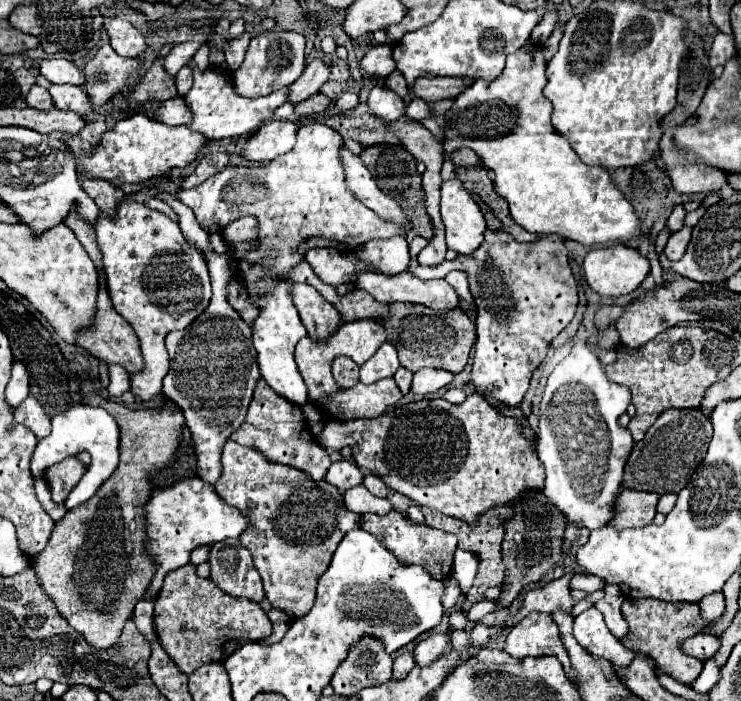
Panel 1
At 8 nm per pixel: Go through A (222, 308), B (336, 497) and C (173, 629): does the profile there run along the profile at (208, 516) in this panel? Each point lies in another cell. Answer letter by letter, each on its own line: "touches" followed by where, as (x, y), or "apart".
A: touches (205, 481)
B: touches (233, 507)
C: touches (168, 573)

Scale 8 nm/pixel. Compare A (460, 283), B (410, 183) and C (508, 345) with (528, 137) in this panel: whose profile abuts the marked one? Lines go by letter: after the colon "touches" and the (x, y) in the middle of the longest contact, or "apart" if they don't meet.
A: apart
B: apart
C: touches (553, 234)

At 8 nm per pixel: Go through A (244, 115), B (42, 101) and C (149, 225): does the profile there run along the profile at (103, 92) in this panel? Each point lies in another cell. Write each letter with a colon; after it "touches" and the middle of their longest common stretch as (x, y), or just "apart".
A: apart
B: apart
C: apart

